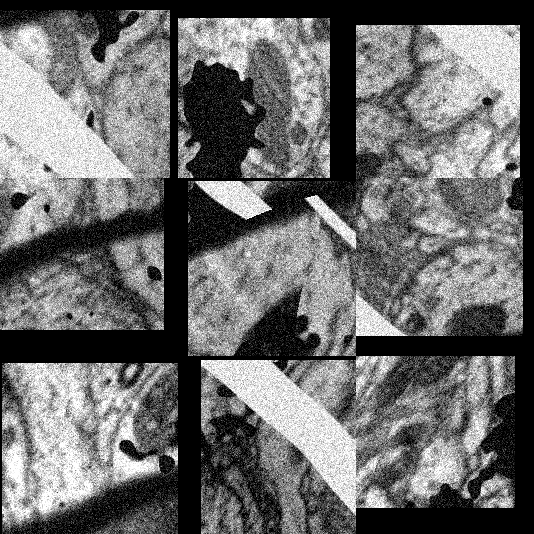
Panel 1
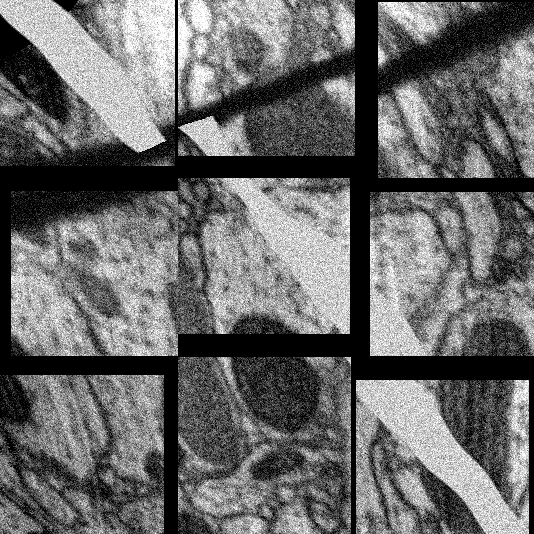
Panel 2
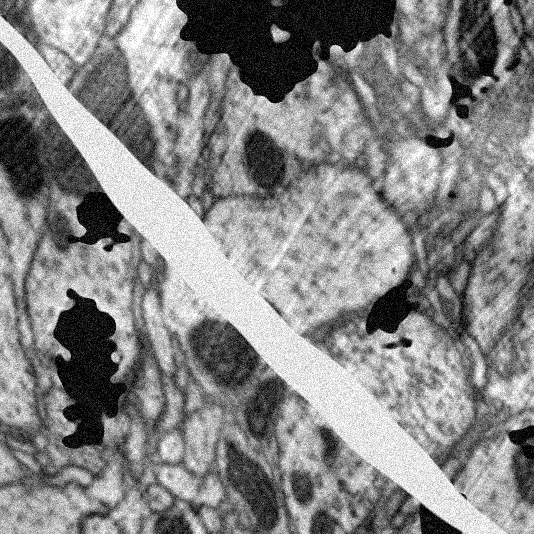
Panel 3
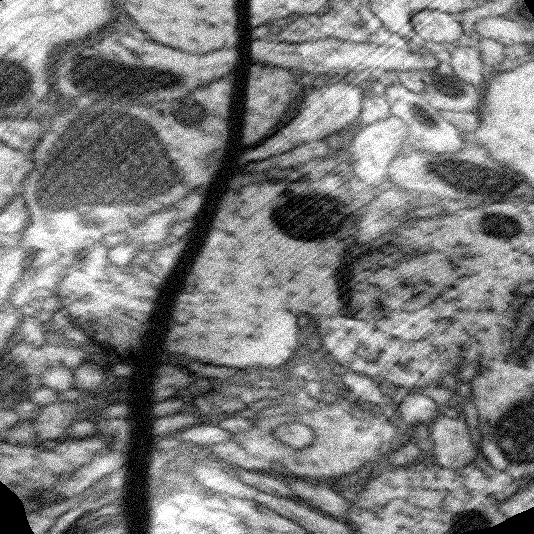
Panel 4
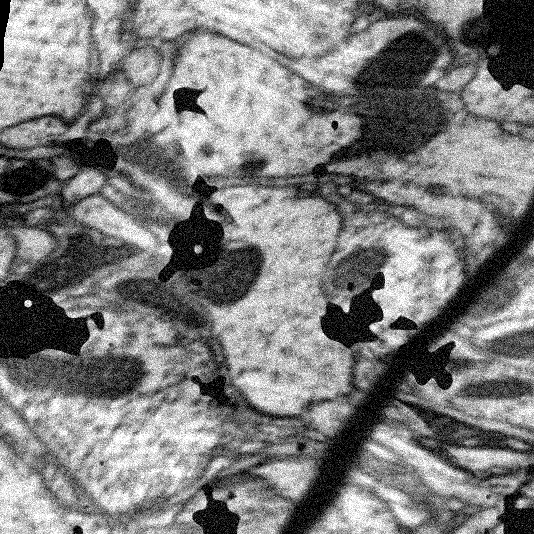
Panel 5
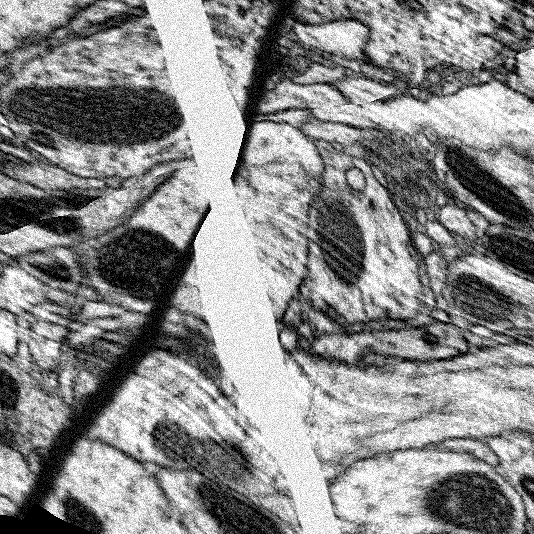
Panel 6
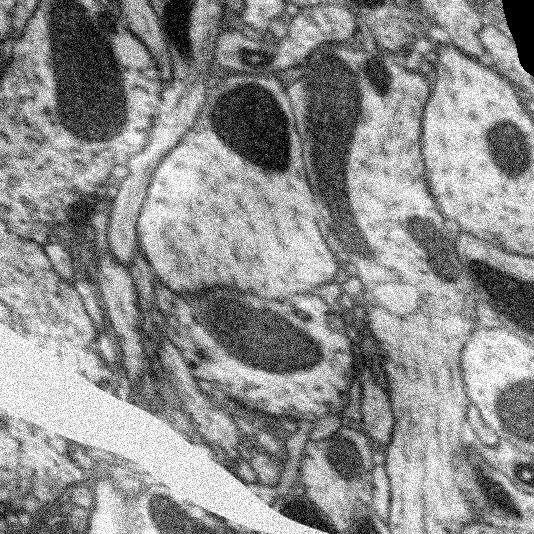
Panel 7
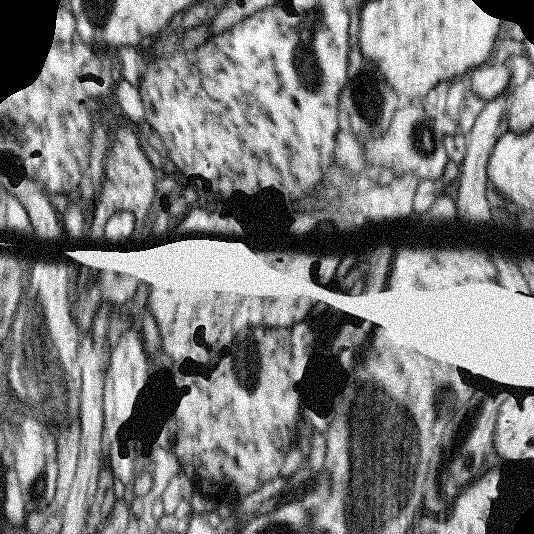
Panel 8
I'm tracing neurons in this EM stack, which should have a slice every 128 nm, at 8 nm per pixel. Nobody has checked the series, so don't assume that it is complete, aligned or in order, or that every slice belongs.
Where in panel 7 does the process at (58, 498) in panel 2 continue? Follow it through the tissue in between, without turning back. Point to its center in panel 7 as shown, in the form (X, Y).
(507, 61)

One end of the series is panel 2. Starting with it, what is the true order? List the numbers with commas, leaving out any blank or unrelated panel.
2, 7, 6, 1, 5, 3, 4, 8

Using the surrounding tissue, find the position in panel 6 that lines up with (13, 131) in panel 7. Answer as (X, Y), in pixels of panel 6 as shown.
(219, 17)

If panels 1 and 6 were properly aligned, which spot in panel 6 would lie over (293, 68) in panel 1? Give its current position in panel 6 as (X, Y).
(139, 158)

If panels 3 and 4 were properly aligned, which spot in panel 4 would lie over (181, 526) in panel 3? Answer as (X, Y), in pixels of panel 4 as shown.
(452, 95)

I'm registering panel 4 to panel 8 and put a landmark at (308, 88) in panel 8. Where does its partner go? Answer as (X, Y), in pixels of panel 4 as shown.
(478, 227)

